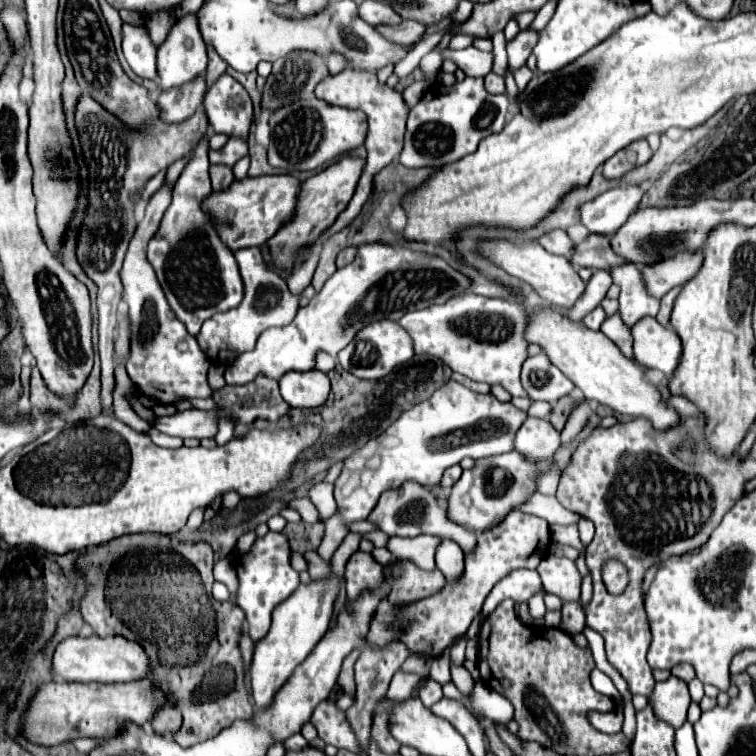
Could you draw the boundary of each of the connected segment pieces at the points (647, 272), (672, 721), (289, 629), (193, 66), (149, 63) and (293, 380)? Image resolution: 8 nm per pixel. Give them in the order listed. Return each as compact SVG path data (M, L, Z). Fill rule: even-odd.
M696 250L692 256L676 256L676 260L664 260L664 264L654 264L652 268L642 268L642 278L646 292L660 300L674 286L686 284L700 268L702 252Z
M670 676L666 682L658 682L650 704L660 720L666 720L670 726L680 728L680 724L686 722L686 710L690 704L686 682L676 676Z
M330 574L324 584L310 582L308 586L300 586L288 600L284 600L274 608L270 632L266 634L266 638L256 642L254 658L250 664L252 700L258 710L266 710L274 702L276 692L292 676L294 668L308 658L308 654L326 634L336 592L338 592L338 580L334 578L334 574Z
M190 14L172 26L166 42L158 48L158 92L180 88L186 82L202 76L206 72L206 64L206 46L196 26L196 14Z
M122 26L122 52L134 74L156 80L156 46L144 26Z
M320 370L286 372L280 380L280 394L292 408L316 408L322 406L330 392L330 380Z

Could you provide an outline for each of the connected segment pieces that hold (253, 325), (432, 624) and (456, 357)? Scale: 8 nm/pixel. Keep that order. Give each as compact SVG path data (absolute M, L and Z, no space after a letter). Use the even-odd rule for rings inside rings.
M258 246L240 248L234 252L234 256L244 280L244 300L238 308L234 308L234 312L224 312L220 316L212 316L210 320L206 320L202 324L200 336L196 336L204 354L210 360L220 360L222 366L228 366L232 362L232 356L252 350L256 346L258 336L266 328L284 326L292 322L294 314L298 312L298 298L300 298L300 296L292 296L286 282L278 274L272 274L268 270Z
M512 510L502 524L478 536L478 544L464 558L464 572L458 580L446 582L444 588L432 596L420 598L410 604L392 604L388 596L378 602L376 612L370 620L366 632L366 646L384 648L390 642L402 642L412 656L438 658L456 638L464 636L472 620L480 614L482 604L494 584L502 580L508 572L516 568L536 568L540 560L548 554L550 546L550 526L544 518L522 514Z
M468 292L456 296L456 300L448 300L444 306L410 312L400 318L398 324L410 334L416 354L436 356L454 372L460 372L474 382L486 382L490 386L500 384L510 396L526 398L528 394L520 384L520 366L528 358L526 328L530 310L532 306L528 304Z

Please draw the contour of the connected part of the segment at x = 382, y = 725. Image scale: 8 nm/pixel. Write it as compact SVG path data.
M382 712L374 718L374 724L372 724L372 740L376 740L380 744L380 748L384 748L384 752L388 754L394 754L398 752L400 748L400 742L390 734L390 728L388 728L388 712Z

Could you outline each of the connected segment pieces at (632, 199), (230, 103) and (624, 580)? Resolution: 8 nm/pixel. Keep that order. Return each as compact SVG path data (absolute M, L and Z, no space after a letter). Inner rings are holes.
M642 186L606 190L604 194L580 206L580 224L584 224L592 234L610 236L638 208L642 194Z
M222 74L204 96L208 124L216 134L240 138L248 142L250 126L254 122L252 100L248 92L232 76Z
M608 560L602 566L602 580L610 594L622 594L624 588L628 586L628 570L624 568L624 564L616 560Z

